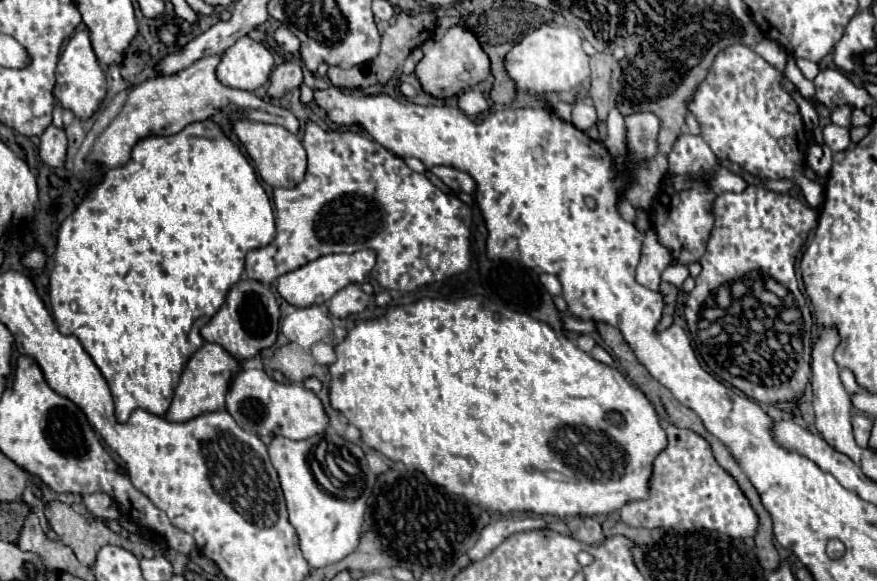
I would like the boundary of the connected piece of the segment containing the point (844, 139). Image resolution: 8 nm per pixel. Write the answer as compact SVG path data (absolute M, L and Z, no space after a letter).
M828 124L822 132L824 136L824 142L826 146L832 150L832 152L842 152L848 148L850 144L850 134L848 134L848 128L842 128L842 126L836 126L836 124Z

